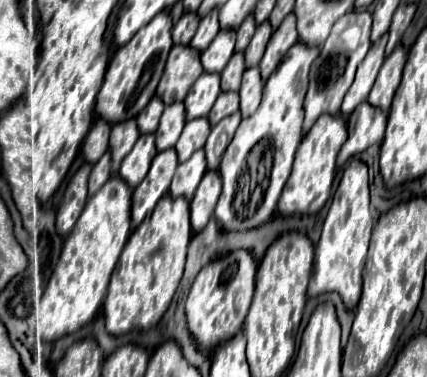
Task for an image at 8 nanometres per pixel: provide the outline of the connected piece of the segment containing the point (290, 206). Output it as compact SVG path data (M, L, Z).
M327 115L319 117L315 129L311 129L311 133L307 133L305 139L301 141L295 153L291 177L279 197L279 213L283 217L315 215L323 209L323 205L331 195L331 187L335 179L335 159L345 141L347 141L347 127L341 117L327 117Z

